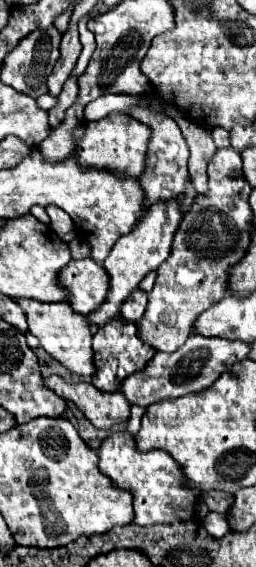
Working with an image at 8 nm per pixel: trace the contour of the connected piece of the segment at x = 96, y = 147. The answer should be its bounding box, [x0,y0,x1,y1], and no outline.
[76,113,150,177]

